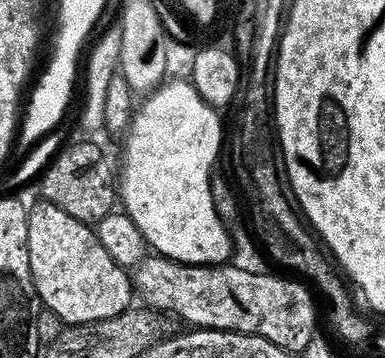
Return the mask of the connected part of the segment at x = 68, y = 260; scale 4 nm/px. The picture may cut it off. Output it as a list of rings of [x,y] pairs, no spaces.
[[[41,202],[38,203],[38,205],[39,206],[37,209],[34,207],[29,213],[29,229],[27,230],[27,238],[29,239],[29,257],[31,258],[31,274],[33,275],[33,288],[35,291],[37,291],[37,300],[40,301],[40,303],[45,303],[44,307],[48,309],[48,311],[54,312],[57,317],[59,317],[59,319],[61,319],[62,322],[66,324],[66,326],[76,326],[78,324],[94,324],[95,322],[103,322],[104,320],[110,320],[111,318],[115,318],[116,316],[122,316],[124,312],[130,311],[132,304],[129,303],[131,303],[132,300],[135,300],[135,285],[131,279],[130,273],[126,271],[126,269],[119,267],[118,264],[115,263],[111,258],[111,254],[107,254],[107,250],[103,250],[103,246],[99,242],[96,231],[94,231],[94,229],[90,227],[90,225],[79,222],[75,218],[71,218],[71,214],[63,214],[63,210],[59,210],[53,204],[46,204],[44,202]]]

